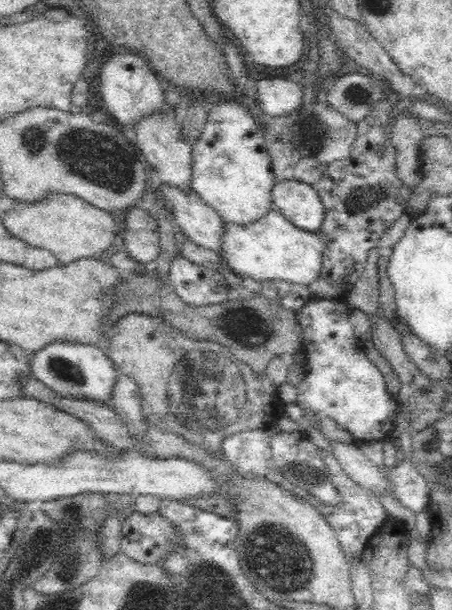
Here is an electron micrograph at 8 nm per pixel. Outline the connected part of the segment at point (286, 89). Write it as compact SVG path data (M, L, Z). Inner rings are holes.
M263 78L257 80L259 104L265 114L285 116L297 112L303 106L303 86L299 80L283 80L283 78Z

